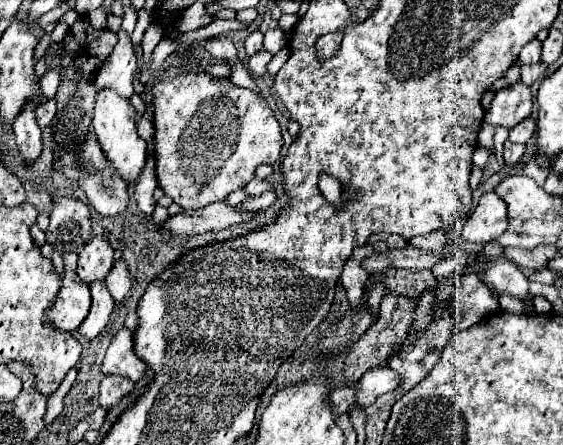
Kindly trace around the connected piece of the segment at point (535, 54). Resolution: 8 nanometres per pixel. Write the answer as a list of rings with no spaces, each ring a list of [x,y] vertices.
[[[533,39],[531,43],[527,43],[519,55],[519,63],[539,63],[541,55],[541,41]]]

